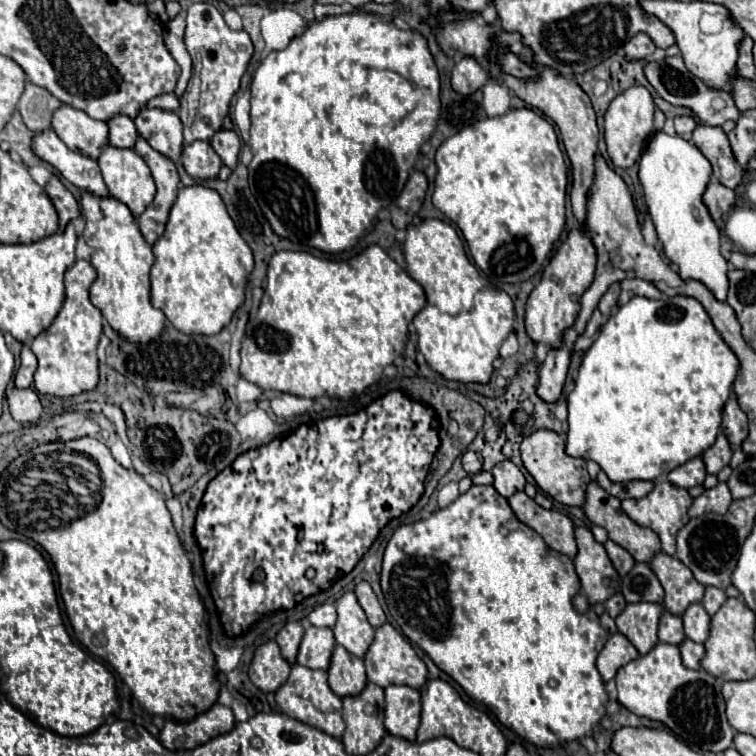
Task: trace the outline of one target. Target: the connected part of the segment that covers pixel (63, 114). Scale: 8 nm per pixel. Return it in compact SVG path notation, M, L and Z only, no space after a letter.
M63 105L53 113L53 131L75 153L97 159L101 147L109 145L107 123L87 117L79 109Z

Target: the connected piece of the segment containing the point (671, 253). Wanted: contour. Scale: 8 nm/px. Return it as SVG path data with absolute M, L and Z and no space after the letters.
M655 131L649 137L639 159L639 181L665 255L677 265L681 279L701 281L719 301L725 301L729 285L727 261L719 253L719 229L703 203L703 193L711 173L711 163L695 145L681 135L667 135L663 131Z

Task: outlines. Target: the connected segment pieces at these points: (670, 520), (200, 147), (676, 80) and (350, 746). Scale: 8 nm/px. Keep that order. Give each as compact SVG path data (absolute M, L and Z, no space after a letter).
M659 479L655 483L655 489L651 493L647 493L645 497L641 499L623 499L621 501L621 507L623 511L641 527L649 527L653 529L659 539L661 539L661 545L663 545L663 551L667 555L673 555L675 553L675 535L677 531L687 525L689 521L689 515L687 515L687 509L691 507L691 497L685 489L679 489L679 487L673 487L667 479Z
M195 141L183 147L181 163L193 179L215 179L221 169L221 159L209 141Z
M681 55L665 57L661 61L649 61L649 65L645 67L645 75L647 75L649 83L655 87L655 91L665 101L669 101L671 105L679 105L679 107L691 109L701 119L701 123L723 125L729 119L737 121L739 115L741 115L741 111L735 107L735 101L733 101L731 93L729 91L715 91L715 89L705 87L703 81L699 81L699 77L695 77L693 73L687 71Z
M367 683L361 695L343 699L343 721L347 725L343 747L351 755L371 753L385 737L383 689Z

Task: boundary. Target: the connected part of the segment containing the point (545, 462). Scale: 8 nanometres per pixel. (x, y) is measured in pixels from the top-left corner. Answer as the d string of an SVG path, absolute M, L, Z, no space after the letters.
M539 429L531 435L527 435L521 443L521 457L525 469L531 473L539 489L543 489L547 495L551 495L555 501L565 505L577 505L581 507L585 503L585 489L591 481L587 473L587 461L575 459L565 453L565 441L559 433L549 429Z

